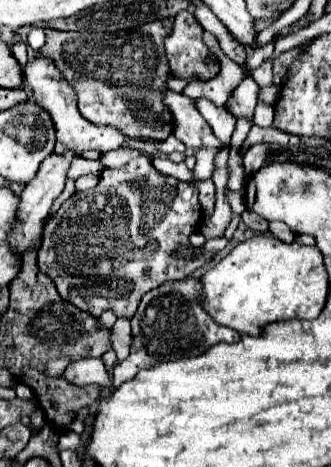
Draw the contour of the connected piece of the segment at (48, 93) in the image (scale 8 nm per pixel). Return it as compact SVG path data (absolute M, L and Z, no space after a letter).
M36 56L32 62L26 64L24 68L24 78L26 84L32 86L34 92L34 100L36 104L40 104L44 110L50 112L54 126L56 126L56 154L64 154L66 150L72 150L76 154L82 154L87 150L97 150L100 153L108 150L118 149L122 142L130 140L126 136L122 136L116 128L112 126L98 126L92 122L86 122L82 118L82 114L76 108L76 94L74 90L68 86L68 82L64 80L64 76L60 74L60 70L54 66L54 62L46 56Z

